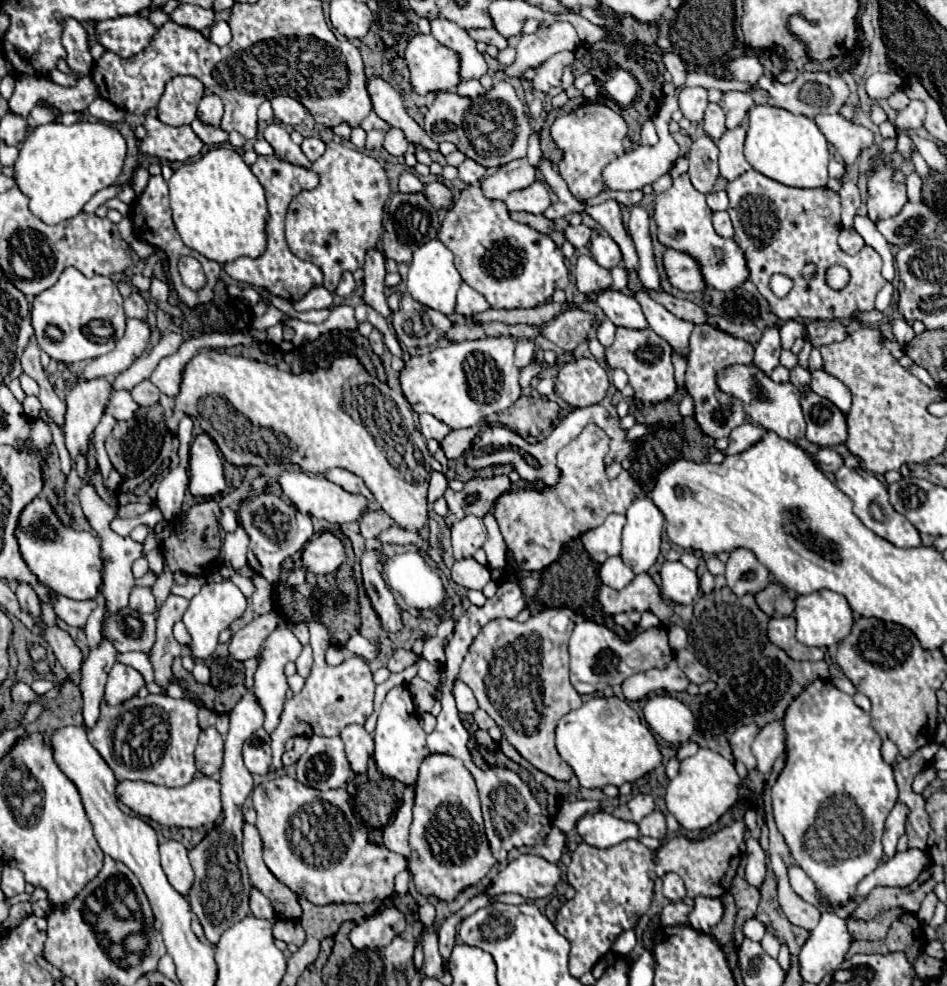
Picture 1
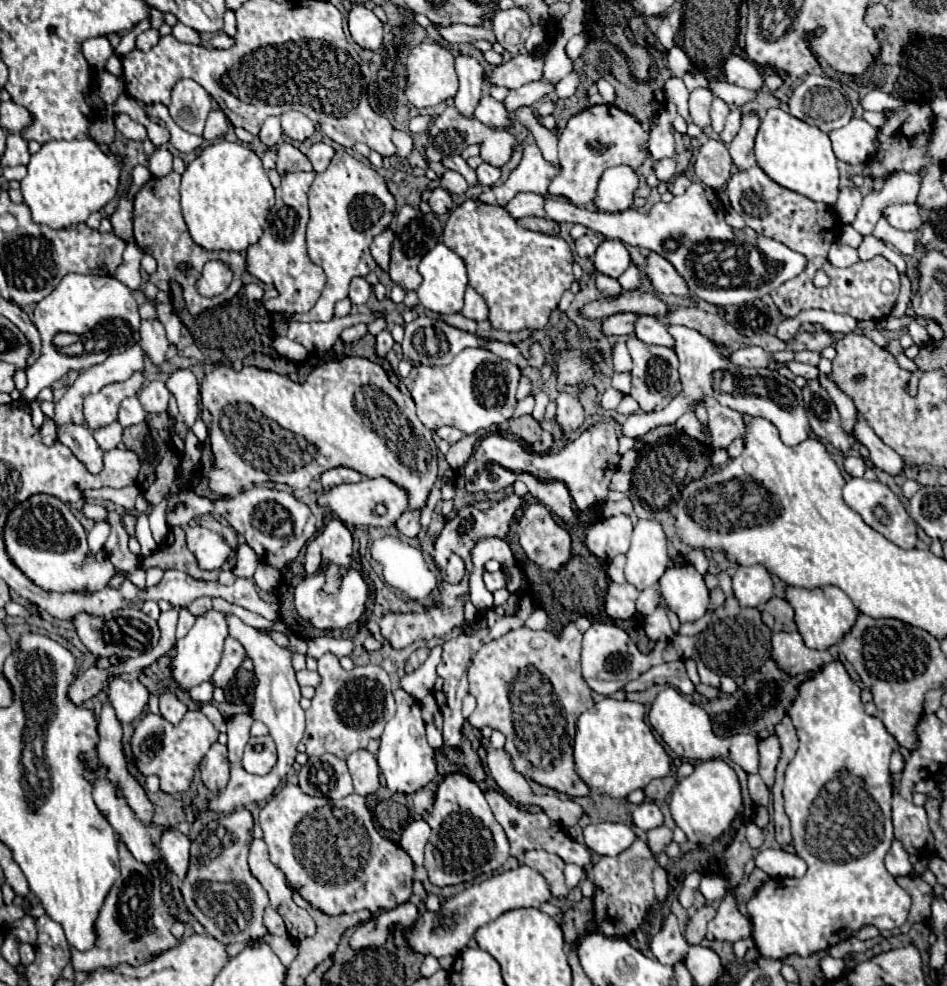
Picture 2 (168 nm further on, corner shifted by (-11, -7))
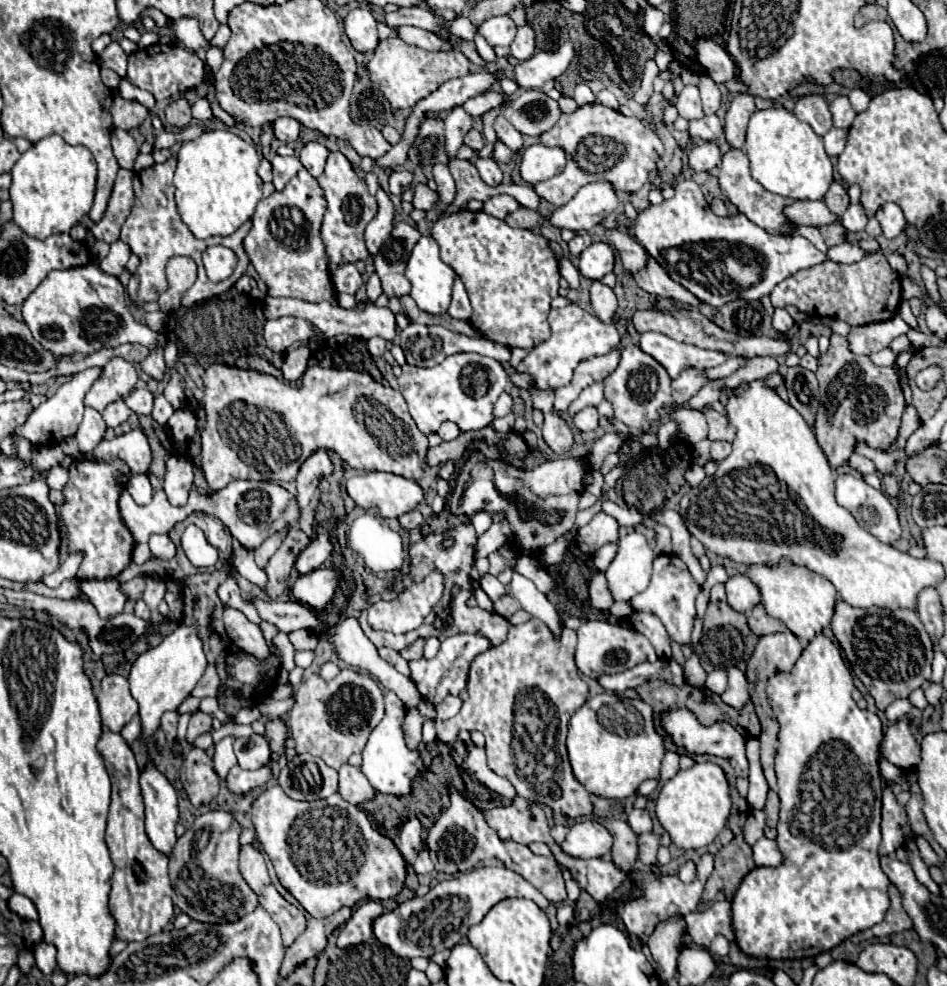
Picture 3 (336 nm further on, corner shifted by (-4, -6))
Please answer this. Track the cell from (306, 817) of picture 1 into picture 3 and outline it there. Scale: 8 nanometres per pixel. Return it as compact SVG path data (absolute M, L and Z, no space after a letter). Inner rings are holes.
M279 784L269 786L255 802L251 818L257 830L257 838L265 854L271 858L273 868L281 884L297 898L297 902L313 916L327 918L343 906L353 908L363 900L391 900L405 884L405 860L391 838L379 834L369 824L365 812L359 806L345 802L339 794L325 800L299 802L289 798Z

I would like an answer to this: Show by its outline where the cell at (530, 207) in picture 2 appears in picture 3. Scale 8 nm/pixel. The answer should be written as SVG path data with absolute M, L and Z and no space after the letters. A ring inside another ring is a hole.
M501 194L501 196L493 196L493 198L489 198L487 202L485 202L485 212L487 214L491 214L491 216L495 216L495 218L505 218L507 214L511 214L511 212L515 212L517 208L521 208L521 204L513 198L513 196L505 196L505 194Z

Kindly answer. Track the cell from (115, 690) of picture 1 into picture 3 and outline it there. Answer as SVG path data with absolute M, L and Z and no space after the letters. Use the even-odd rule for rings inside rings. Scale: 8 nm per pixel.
M109 674L101 680L101 692L97 694L97 702L103 724L113 732L121 732L123 726L139 710L137 700L129 692L129 682L119 674Z

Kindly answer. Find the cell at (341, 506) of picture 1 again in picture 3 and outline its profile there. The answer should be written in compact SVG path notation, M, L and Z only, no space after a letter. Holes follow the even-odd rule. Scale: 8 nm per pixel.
M387 472L353 476L345 480L345 490L359 508L379 508L381 518L399 518L423 500L423 490L417 482Z

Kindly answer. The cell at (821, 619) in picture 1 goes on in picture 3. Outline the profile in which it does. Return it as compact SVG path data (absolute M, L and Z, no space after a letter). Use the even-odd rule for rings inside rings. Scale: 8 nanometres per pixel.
M781 560L777 566L751 566L747 576L753 578L753 582L759 586L765 610L779 618L801 640L803 646L831 624L839 594L835 586L817 572L793 566L789 560Z

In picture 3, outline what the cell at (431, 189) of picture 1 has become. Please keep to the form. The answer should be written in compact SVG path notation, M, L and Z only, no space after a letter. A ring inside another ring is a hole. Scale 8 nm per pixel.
M417 184L413 188L415 192L415 198L413 198L413 206L415 208L421 208L421 210L435 210L437 202L439 202L439 196L437 192L433 192L427 184Z

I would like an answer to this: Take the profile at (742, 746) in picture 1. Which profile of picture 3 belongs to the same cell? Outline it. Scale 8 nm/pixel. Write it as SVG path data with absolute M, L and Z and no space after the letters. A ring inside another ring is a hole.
M671 708L661 714L661 728L667 732L667 736L673 740L675 746L685 748L689 754L711 754L729 760L729 764L735 768L737 776L747 778L747 758L745 758L745 738L733 730L727 722L717 722L713 726L701 726L697 716L689 712L687 708Z

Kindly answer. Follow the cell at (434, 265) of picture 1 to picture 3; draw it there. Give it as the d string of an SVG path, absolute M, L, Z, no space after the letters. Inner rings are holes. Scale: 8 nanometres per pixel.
M423 236L417 246L411 252L411 258L407 262L407 280L411 282L411 298L417 302L417 306L429 314L445 314L451 302L451 290L453 290L453 280L455 280L455 270L445 264L439 256L439 246L431 236Z

